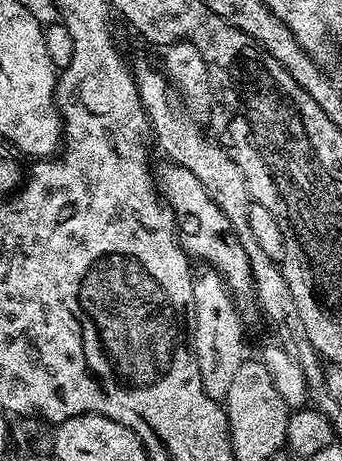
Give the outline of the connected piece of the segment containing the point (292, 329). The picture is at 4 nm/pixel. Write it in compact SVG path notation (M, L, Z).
M138 57L130 63L131 72L137 83L137 91L141 97L142 106L146 109L147 120L151 132L156 135L159 147L164 151L165 157L171 164L184 166L192 175L200 181L200 185L208 192L225 217L229 219L231 229L234 230L241 241L245 254L248 255L250 270L253 273L254 295L257 295L261 307L267 319L276 326L277 340L286 354L294 358L307 383L308 399L316 397L314 389L326 388L326 372L323 360L314 347L312 341L305 332L304 322L297 312L296 303L293 302L291 288L282 275L277 262L268 258L268 255L257 245L252 231L248 227L248 211L251 202L244 183L243 173L229 152L220 148L209 136L201 131L197 121L189 110L181 102L181 98L174 92L173 86L165 77L165 74L157 67L152 67L146 57Z

